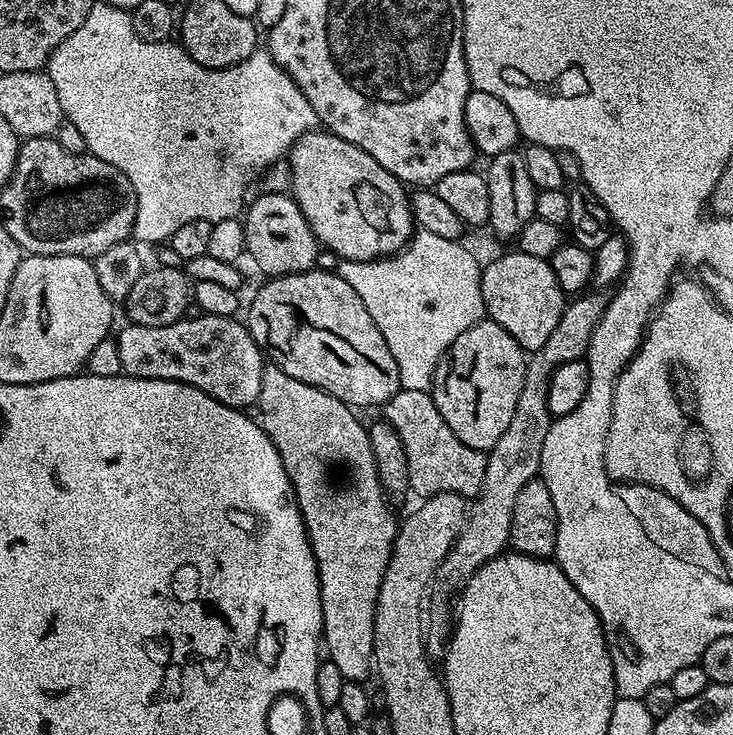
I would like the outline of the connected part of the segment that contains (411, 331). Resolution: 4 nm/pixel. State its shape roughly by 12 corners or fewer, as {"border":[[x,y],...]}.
{"border":[[417,231],[395,256],[340,260],[401,388],[431,392],[485,319],[482,264]]}

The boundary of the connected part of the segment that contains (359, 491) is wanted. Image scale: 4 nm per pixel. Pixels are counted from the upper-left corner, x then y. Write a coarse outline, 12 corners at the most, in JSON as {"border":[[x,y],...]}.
{"border":[[275,366],[276,443],[318,566],[323,651],[367,681],[396,520],[365,421]]}

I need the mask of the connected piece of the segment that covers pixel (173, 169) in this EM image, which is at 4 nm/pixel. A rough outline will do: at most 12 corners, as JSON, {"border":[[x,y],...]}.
{"border":[[93,3],[46,71],[132,236],[237,219],[318,124],[268,51],[207,68]]}

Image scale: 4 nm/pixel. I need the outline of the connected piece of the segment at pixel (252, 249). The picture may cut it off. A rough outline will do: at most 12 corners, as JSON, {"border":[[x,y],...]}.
{"border":[[287,191],[242,216],[246,252],[268,278],[313,271],[322,248]]}

